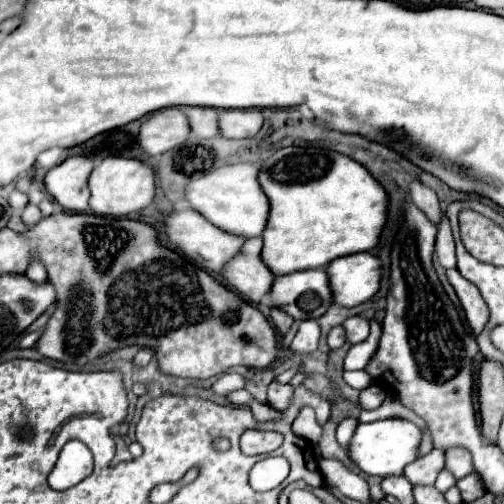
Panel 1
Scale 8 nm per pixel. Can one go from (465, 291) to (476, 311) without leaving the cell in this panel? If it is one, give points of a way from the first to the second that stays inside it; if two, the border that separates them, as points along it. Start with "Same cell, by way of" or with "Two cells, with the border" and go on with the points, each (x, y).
Same cell, by way of (471, 309)

